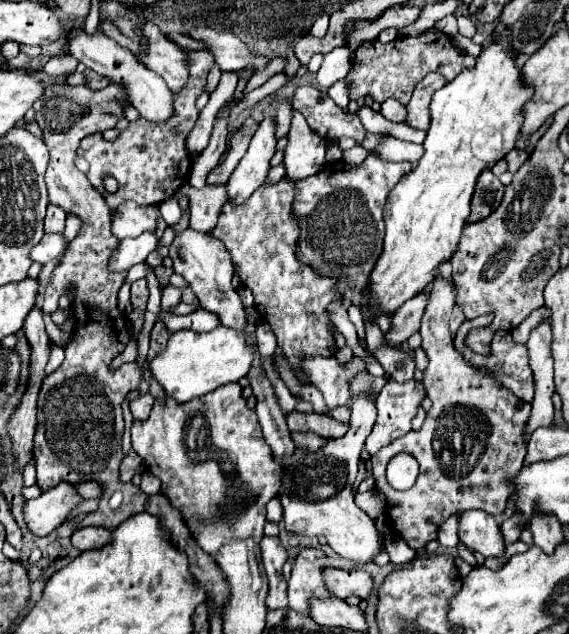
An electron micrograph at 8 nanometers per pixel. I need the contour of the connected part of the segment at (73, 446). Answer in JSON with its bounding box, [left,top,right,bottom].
[33,84,229,612]

